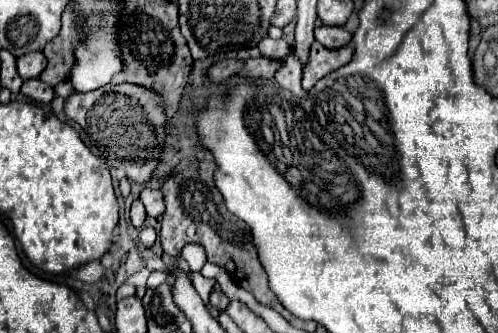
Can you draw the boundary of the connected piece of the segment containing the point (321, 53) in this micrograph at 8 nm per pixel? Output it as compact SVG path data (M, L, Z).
M313 42L313 48L309 52L309 60L303 66L303 90L311 90L317 80L321 80L329 72L341 68L351 58L353 58L351 46L329 50L329 48L323 48L319 42Z

